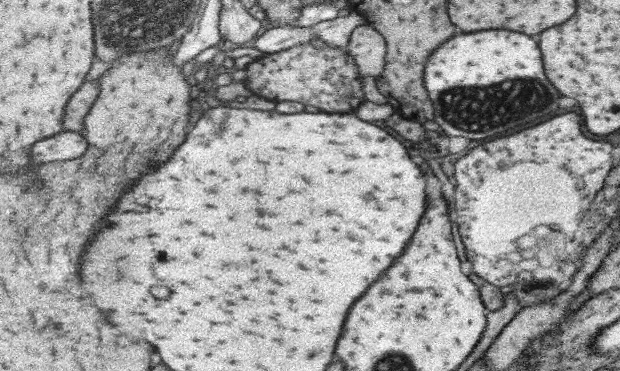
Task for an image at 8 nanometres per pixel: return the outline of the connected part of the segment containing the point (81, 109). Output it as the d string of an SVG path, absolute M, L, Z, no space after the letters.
M92 80L92 82L86 82L80 88L80 92L74 94L72 102L68 104L68 116L64 118L66 130L82 130L84 128L84 118L90 112L90 108L94 106L100 90L102 90L100 82Z

